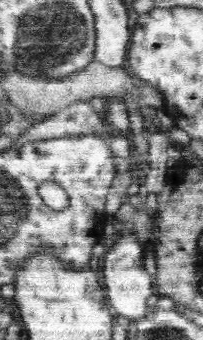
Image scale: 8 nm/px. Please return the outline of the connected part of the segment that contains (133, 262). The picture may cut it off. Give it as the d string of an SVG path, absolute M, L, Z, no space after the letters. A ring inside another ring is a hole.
M122 236L111 248L106 250L96 264L104 273L103 278L109 304L115 308L118 315L130 320L143 318L148 313L147 310L151 310L151 308L147 308L147 298L151 298L151 294L153 294L155 280L145 271L143 259L145 253L147 251L142 248L136 238Z

